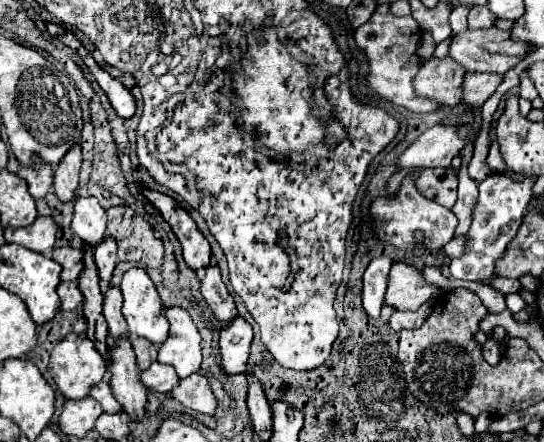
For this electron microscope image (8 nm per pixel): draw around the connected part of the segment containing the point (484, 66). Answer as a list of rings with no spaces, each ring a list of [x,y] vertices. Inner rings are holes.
[[[488,28],[488,30],[464,30],[452,36],[450,46],[448,46],[448,58],[456,60],[460,66],[466,68],[466,72],[496,72],[504,74],[512,66],[520,62],[520,58],[512,56],[492,56],[484,50],[486,42],[500,42],[506,40],[508,32],[498,30],[498,28]]]

